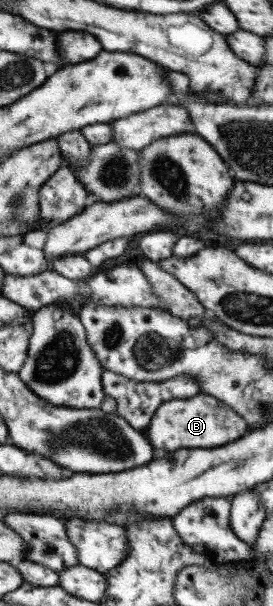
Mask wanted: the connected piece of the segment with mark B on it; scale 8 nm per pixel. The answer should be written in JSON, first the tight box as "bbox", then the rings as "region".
{"bbox":[147,395,247,451],"region":[[[195,395],[191,399],[173,399],[163,403],[151,419],[147,437],[153,447],[175,451],[181,447],[219,447],[243,437],[247,423],[225,403],[209,395]]]}

